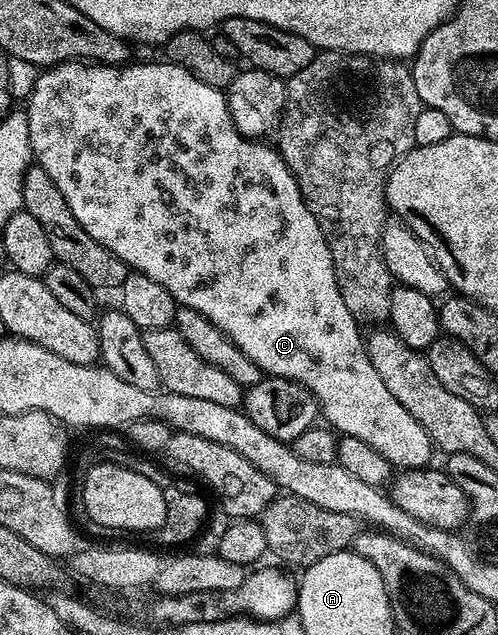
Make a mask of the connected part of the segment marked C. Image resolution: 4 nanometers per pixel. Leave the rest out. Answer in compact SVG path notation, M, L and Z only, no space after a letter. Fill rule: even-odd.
M167 60L160 62L140 62L137 66L125 64L123 66L101 66L90 62L59 62L57 66L50 66L40 70L38 80L34 84L32 93L27 95L26 113L29 120L29 142L32 149L32 157L35 165L41 166L58 184L58 192L66 200L70 212L74 212L74 220L94 236L118 260L122 260L128 266L129 271L150 276L150 280L162 284L166 292L179 305L194 308L194 312L202 312L210 324L214 324L225 334L230 341L258 368L263 370L265 375L273 378L285 378L302 384L316 398L316 404L323 421L333 431L341 435L349 434L365 444L370 444L394 468L400 470L418 470L429 465L428 462L434 455L434 447L426 428L390 396L390 388L374 372L374 364L370 364L370 356L366 349L366 338L360 330L361 323L346 308L346 300L342 300L342 292L338 288L336 269L332 253L328 247L328 241L324 239L322 228L318 220L310 212L310 208L304 203L302 192L294 180L288 165L284 163L279 149L267 146L264 140L247 138L240 135L231 119L228 100L223 90L210 88L210 84L202 84L198 76L190 76L186 68Z

